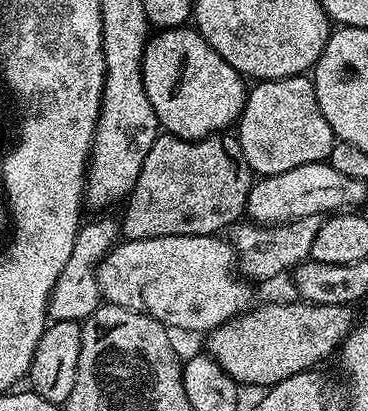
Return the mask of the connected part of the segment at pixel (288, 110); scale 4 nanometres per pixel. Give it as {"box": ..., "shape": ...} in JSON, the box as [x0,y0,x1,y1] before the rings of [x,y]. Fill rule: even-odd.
{"box":[238,75,334,177],"shape":[[[307,75],[262,80],[253,83],[244,97],[244,109],[238,121],[239,155],[257,173],[257,177],[277,176],[286,170],[294,170],[294,166],[306,166],[327,161],[332,152],[334,137],[330,130],[330,122],[322,114],[318,106],[318,94],[315,83]]]}

